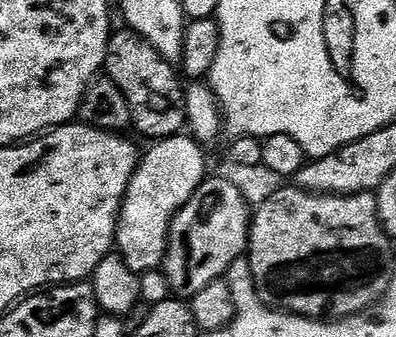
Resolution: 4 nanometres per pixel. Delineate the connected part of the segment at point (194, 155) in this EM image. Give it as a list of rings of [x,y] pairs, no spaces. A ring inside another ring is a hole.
[[[188,134],[169,136],[165,140],[158,140],[148,145],[143,155],[137,161],[137,168],[133,172],[131,182],[127,186],[127,194],[121,203],[121,217],[117,219],[116,251],[127,262],[127,266],[138,274],[146,274],[152,268],[160,269],[165,262],[165,255],[169,249],[169,231],[173,219],[179,214],[181,207],[193,197],[195,190],[207,179],[205,172],[206,149],[198,144]]]

